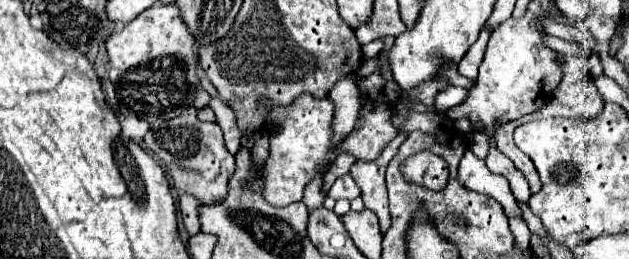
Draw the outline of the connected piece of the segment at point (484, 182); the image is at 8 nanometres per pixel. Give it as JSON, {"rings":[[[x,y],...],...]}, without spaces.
{"rings":[[[470,150],[464,154],[460,168],[458,168],[458,180],[460,184],[464,184],[466,188],[474,190],[474,192],[482,192],[486,196],[492,196],[494,200],[500,202],[500,206],[504,208],[504,214],[510,218],[514,214],[518,214],[522,218],[522,210],[518,208],[508,182],[502,176],[494,176],[484,160],[476,158]]]}

